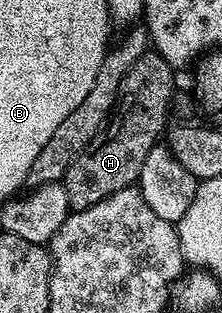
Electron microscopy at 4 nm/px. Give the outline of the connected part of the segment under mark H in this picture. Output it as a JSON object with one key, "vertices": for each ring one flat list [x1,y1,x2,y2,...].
{"vertices":[[154,50,143,52,141,58,129,66,129,74,125,74,119,87,121,99,117,111,107,121,106,128,93,137,63,175,62,183,67,186,69,202,74,211,85,210,117,194,117,190,132,187,138,181,141,166,145,166,145,158,149,158,149,150,157,147,163,127,164,132,168,127,167,111,175,96,175,76,176,69]]}

